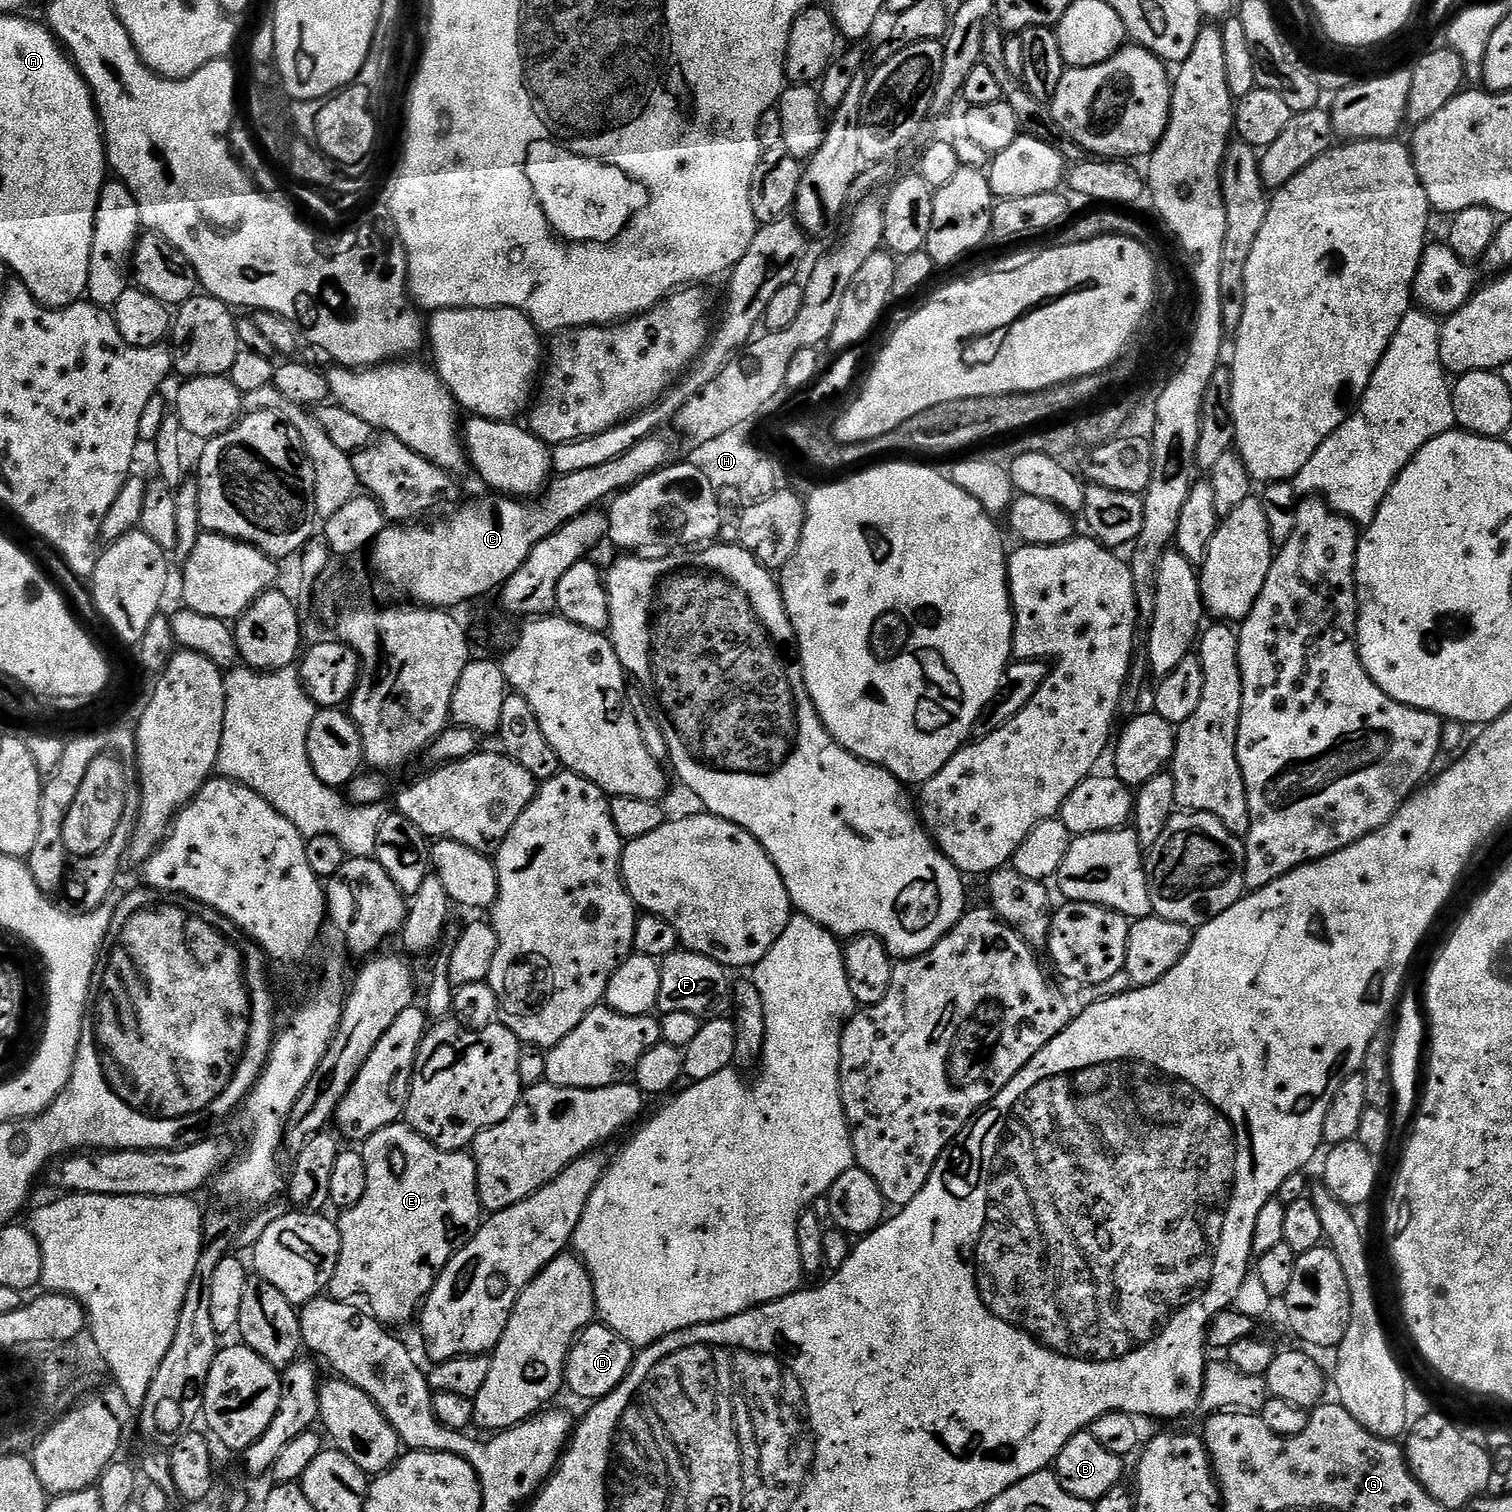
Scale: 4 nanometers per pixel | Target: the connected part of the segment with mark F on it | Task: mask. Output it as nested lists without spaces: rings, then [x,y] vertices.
[[[677,950],[664,957],[660,965],[662,990],[658,994],[661,1013],[681,1012],[701,1018],[720,1018],[732,1008],[732,989],[724,965],[697,952]]]

